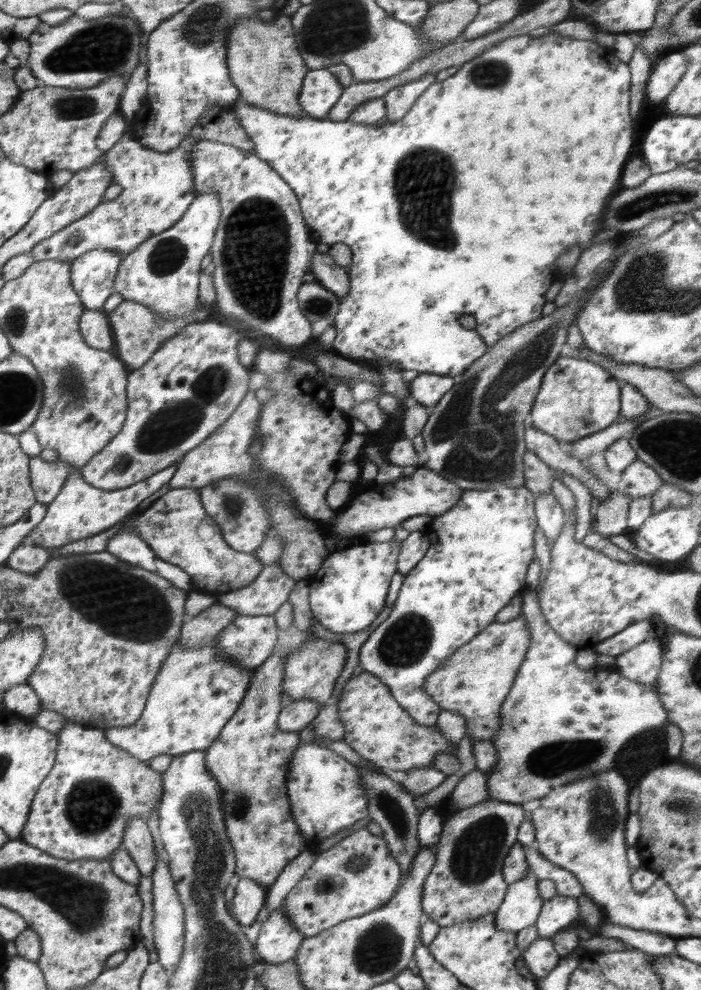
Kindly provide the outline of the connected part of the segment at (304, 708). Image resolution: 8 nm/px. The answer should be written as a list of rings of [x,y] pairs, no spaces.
[[[303,698],[292,701],[280,711],[278,726],[281,731],[302,730],[306,725],[310,725],[319,713],[319,702]]]

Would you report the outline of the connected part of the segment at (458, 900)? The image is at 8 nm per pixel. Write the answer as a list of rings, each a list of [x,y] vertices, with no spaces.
[[[490,798],[476,806],[460,809],[444,824],[436,846],[435,863],[426,875],[421,907],[425,919],[454,926],[497,912],[509,884],[503,877],[504,859],[517,842],[519,826],[528,818],[522,803]]]

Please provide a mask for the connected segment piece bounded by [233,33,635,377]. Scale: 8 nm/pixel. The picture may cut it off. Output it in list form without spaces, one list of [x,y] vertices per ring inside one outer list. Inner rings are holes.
[[[527,33],[502,40],[460,66],[454,76],[444,81],[436,80],[400,120],[378,127],[348,119],[333,121],[328,118],[291,117],[237,100],[233,114],[254,145],[253,153],[269,162],[294,191],[311,238],[330,247],[338,242],[350,247],[349,291],[343,296],[339,311],[333,318],[336,340],[332,349],[335,353],[351,360],[368,359],[376,364],[388,359],[391,363],[399,362],[401,371],[417,370],[419,373],[455,377],[467,367],[474,366],[475,359],[501,338],[540,317],[542,307],[547,302],[544,296],[546,291],[561,277],[556,258],[572,246],[584,247],[584,250],[591,246],[592,238],[601,230],[602,210],[605,210],[606,202],[618,184],[624,162],[631,156],[630,150],[634,144],[632,134],[635,132],[628,107],[631,76],[630,68],[615,58],[612,47],[602,47],[590,40],[575,40],[558,33],[542,38],[531,38]],[[463,314],[474,316],[474,329],[462,327],[462,322],[458,320]]]

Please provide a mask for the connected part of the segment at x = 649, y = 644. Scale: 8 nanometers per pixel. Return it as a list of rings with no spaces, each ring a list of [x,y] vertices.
[[[653,631],[646,640],[634,645],[630,651],[624,651],[616,659],[616,671],[628,680],[639,682],[648,688],[657,684],[657,674],[662,664],[662,640]]]

